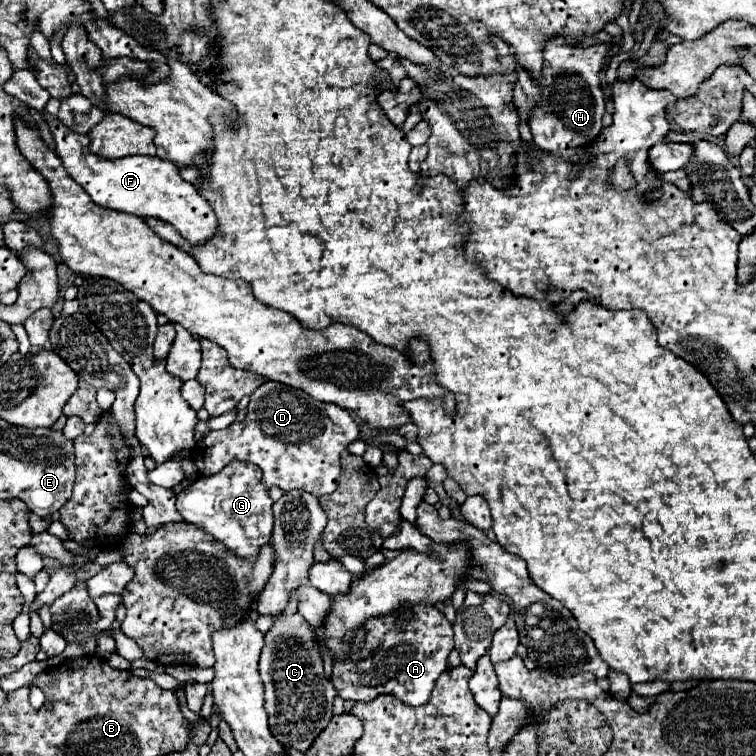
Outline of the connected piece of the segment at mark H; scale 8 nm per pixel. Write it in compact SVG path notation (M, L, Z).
M618 40L612 42L600 42L588 48L582 46L568 46L568 44L554 44L554 42L546 42L544 44L544 66L542 66L542 78L538 80L540 86L540 102L536 104L536 108L532 108L532 116L528 118L528 126L532 130L534 136L534 144L538 148L544 148L548 152L554 154L562 154L566 160L574 160L576 158L576 150L584 144L590 144L602 130L602 114L606 112L606 102L604 102L604 90L600 84L600 66L606 58L606 54L610 52L610 48L618 44Z

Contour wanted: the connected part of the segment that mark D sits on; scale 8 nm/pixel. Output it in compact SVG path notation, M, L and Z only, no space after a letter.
M266 380L250 394L246 410L248 414L242 422L232 422L224 430L208 432L202 440L196 442L196 448L192 450L192 460L196 462L200 476L212 476L232 460L244 460L256 464L262 470L262 484L266 484L268 488L272 486L280 486L282 490L302 488L318 498L324 494L332 494L336 490L340 478L340 454L348 450L350 442L360 438L360 428L348 410L336 408L336 404L312 400L306 392L270 380Z

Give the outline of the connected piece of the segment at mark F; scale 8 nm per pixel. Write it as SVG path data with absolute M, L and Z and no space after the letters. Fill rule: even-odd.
M44 114L44 120L50 124L56 142L56 154L62 158L64 168L80 186L86 188L98 206L140 218L160 218L172 224L190 246L206 244L212 240L212 236L216 236L218 218L212 206L204 196L200 196L194 184L182 180L178 168L172 162L160 160L158 156L126 156L122 160L102 160L88 150L88 136L70 132L64 128L64 124L60 124L56 118L50 118L48 114Z

